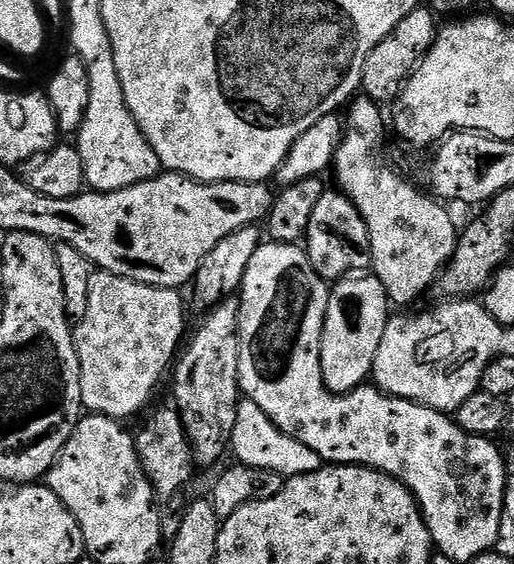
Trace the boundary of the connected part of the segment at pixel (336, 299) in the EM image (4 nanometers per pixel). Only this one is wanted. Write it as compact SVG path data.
M351 276L333 283L320 344L322 379L333 394L350 396L367 385L374 372L380 340L384 340L384 328L391 317L392 303L378 278Z

